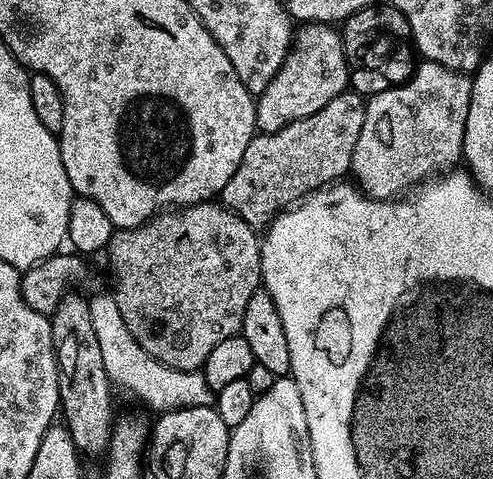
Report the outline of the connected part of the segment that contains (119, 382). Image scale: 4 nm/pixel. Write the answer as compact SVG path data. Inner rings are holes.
M111 292L92 295L88 306L94 335L97 336L98 347L101 348L102 363L105 364L108 379L113 386L119 390L124 389L144 403L149 403L158 413L188 409L190 406L212 405L215 402L215 392L206 383L201 370L170 368L142 349L123 322L122 311Z

